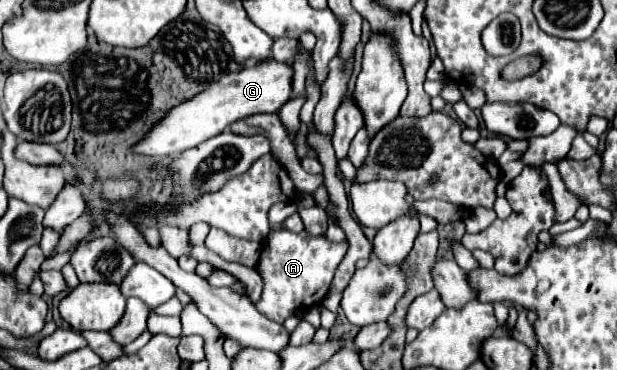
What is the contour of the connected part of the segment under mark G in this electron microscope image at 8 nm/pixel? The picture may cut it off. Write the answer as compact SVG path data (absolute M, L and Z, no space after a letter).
M250 58L248 66L243 67L240 72L222 76L206 90L170 108L166 116L158 120L158 124L154 124L154 128L150 128L146 136L132 146L132 152L144 156L180 156L188 148L194 148L200 142L210 140L210 136L218 136L236 120L254 114L276 112L288 102L290 90L292 90L292 68L288 64L276 62L274 58L266 62L256 62Z

